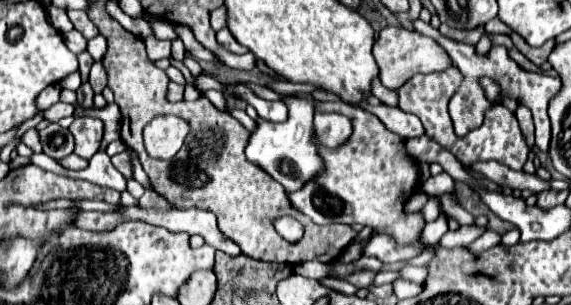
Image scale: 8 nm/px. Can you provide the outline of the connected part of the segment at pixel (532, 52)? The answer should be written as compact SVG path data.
M511 34L511 38L513 38L513 44L515 44L523 54L527 54L527 58L529 58L531 62L535 62L537 66L541 66L543 62L547 62L551 50L555 48L555 40L547 40L543 46L531 48L531 46L527 46L527 44L523 42L523 38L519 38L519 34Z

